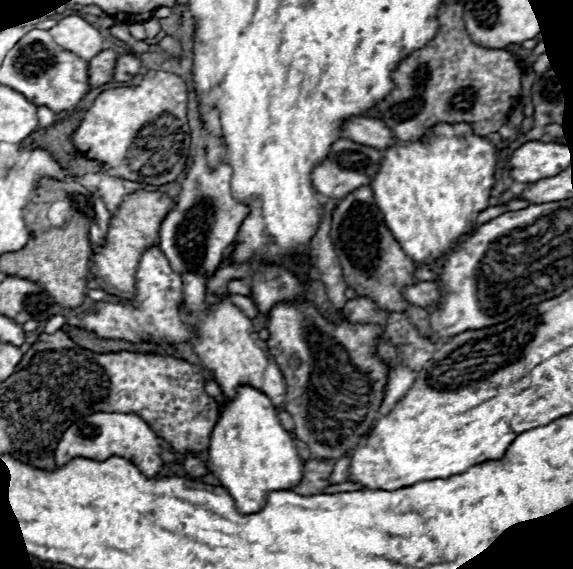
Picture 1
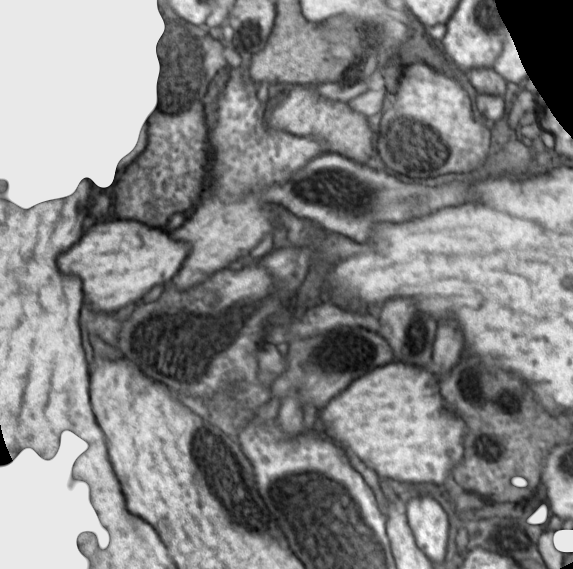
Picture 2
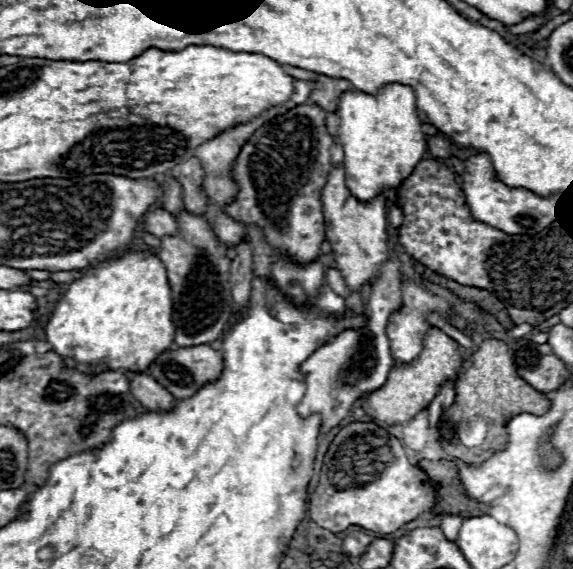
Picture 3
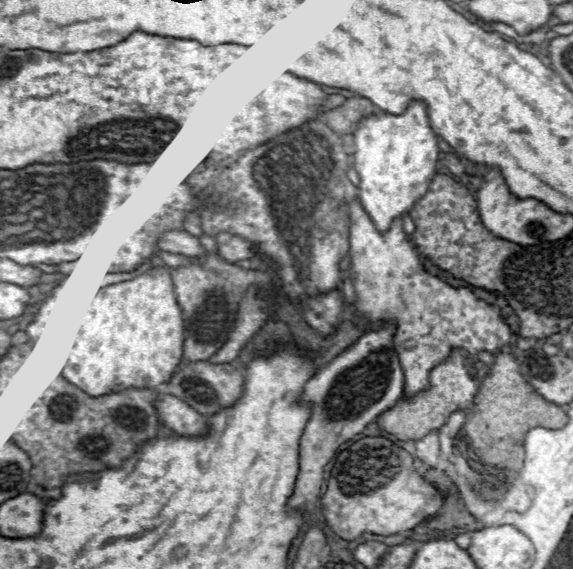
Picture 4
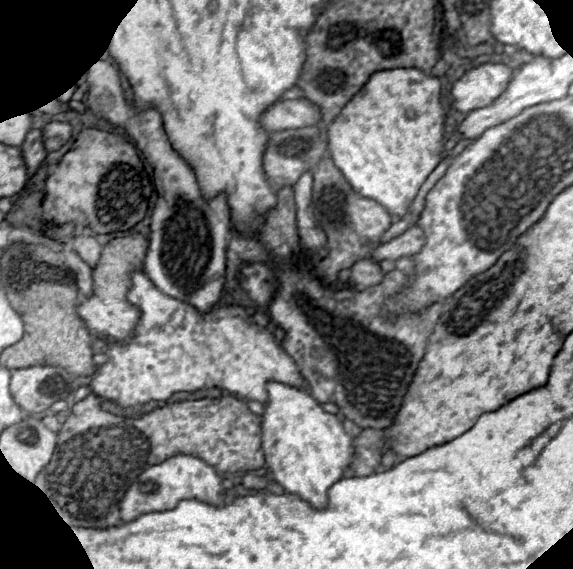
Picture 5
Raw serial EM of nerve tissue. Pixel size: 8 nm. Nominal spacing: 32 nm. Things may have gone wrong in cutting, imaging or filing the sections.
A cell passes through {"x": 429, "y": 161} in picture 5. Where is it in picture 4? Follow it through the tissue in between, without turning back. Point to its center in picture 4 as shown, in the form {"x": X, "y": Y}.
{"x": 129, "y": 336}

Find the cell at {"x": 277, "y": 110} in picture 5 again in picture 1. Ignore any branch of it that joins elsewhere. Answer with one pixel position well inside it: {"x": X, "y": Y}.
{"x": 374, "y": 132}

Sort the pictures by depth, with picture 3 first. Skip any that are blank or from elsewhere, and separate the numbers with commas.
3, 1, 2, 4, 5

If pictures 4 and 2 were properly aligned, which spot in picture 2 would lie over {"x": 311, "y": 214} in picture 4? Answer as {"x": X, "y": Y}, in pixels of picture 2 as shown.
{"x": 208, "y": 314}

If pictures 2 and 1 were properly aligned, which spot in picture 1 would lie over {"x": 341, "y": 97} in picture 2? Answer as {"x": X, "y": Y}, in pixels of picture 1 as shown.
{"x": 104, "y": 217}

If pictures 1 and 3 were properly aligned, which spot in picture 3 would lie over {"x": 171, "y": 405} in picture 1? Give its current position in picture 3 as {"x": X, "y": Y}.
{"x": 438, "y": 214}

